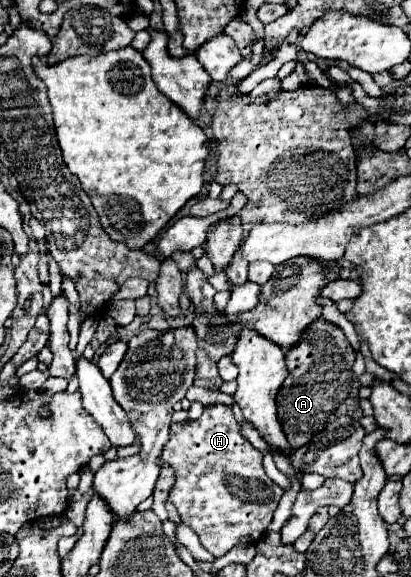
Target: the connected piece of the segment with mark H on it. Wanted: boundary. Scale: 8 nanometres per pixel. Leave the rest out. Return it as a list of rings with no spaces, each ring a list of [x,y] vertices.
[[[205,406],[203,414],[191,422],[171,424],[171,438],[163,446],[161,460],[171,466],[175,484],[169,500],[215,558],[227,554],[237,544],[255,544],[265,534],[275,506],[283,494],[263,470],[263,454],[243,438],[229,406]]]

